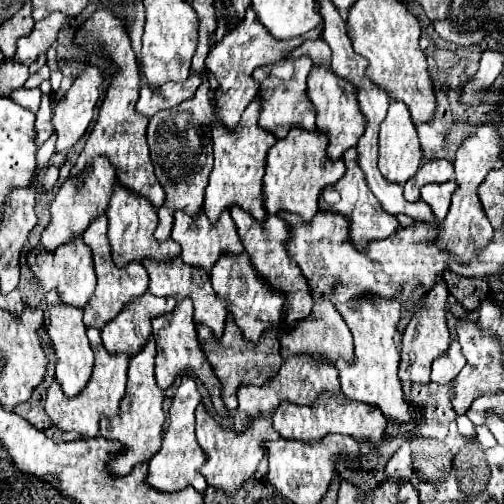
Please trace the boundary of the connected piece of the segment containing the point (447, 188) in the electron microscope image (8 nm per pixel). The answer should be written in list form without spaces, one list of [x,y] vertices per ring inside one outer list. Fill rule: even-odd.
[[[447,181],[447,183],[439,183],[439,185],[427,185],[421,189],[421,199],[431,207],[433,215],[437,217],[437,221],[443,221],[449,205],[451,205],[451,195],[455,191],[455,181]]]

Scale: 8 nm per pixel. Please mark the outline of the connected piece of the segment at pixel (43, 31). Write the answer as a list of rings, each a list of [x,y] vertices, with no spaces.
[[[49,13],[45,19],[37,21],[33,31],[17,41],[17,51],[11,59],[31,65],[39,53],[45,53],[57,41],[57,33],[65,21],[67,17],[63,13]]]

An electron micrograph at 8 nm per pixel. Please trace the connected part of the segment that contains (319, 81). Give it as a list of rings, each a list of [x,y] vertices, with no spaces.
[[[313,65],[307,85],[309,99],[317,107],[317,129],[329,137],[329,157],[339,159],[349,147],[355,147],[359,137],[365,133],[367,121],[357,101],[357,87],[351,81],[337,77],[327,65]]]

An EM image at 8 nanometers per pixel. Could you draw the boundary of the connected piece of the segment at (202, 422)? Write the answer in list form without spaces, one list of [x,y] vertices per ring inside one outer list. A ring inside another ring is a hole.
[[[199,403],[195,415],[197,415],[197,441],[207,453],[207,461],[201,467],[201,475],[207,479],[211,487],[221,489],[223,493],[235,493],[255,473],[259,461],[263,459],[265,447],[261,443],[279,437],[279,433],[273,429],[271,415],[257,415],[243,433],[237,433],[217,423],[217,419],[207,411],[203,403]]]

